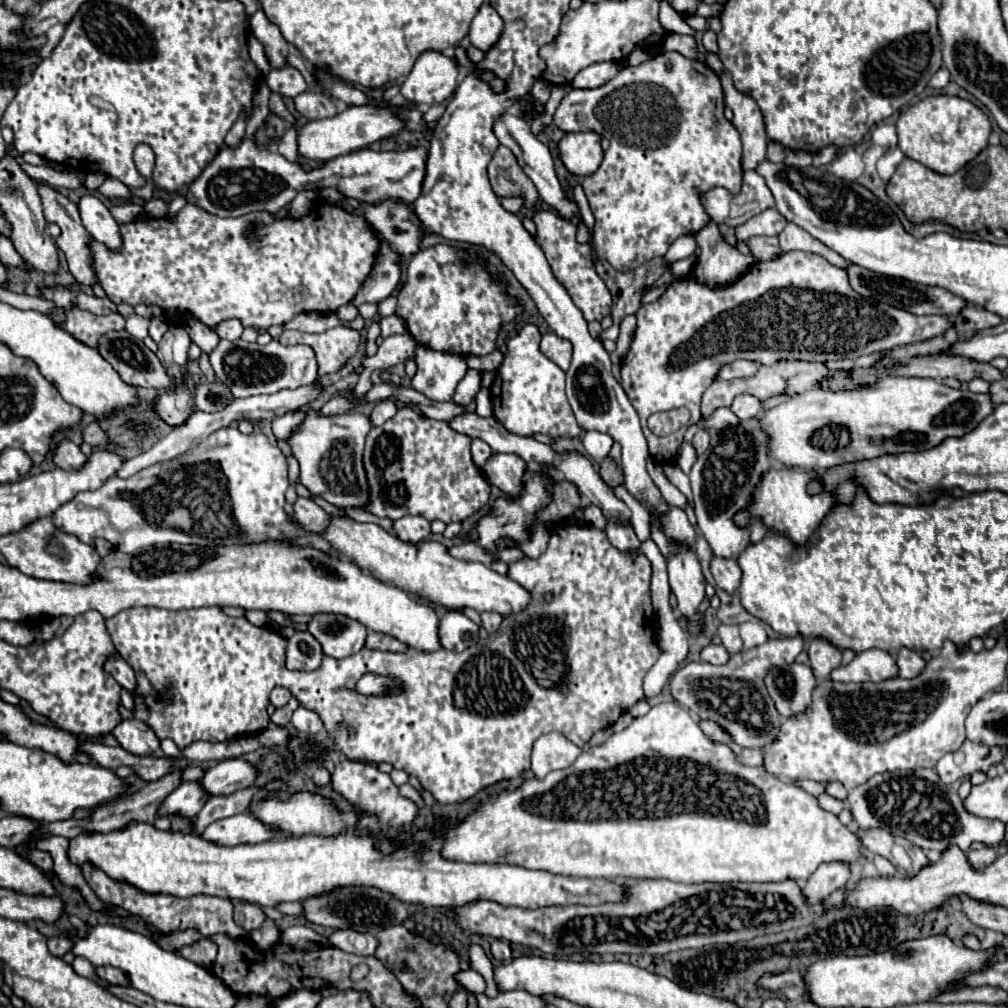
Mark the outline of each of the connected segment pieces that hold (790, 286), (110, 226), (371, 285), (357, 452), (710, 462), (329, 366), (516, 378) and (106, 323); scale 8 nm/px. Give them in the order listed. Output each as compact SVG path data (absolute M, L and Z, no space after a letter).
M789 251L771 261L757 261L749 273L745 273L737 283L731 283L729 287L711 289L697 283L695 279L679 279L669 285L657 301L643 305L637 311L637 329L631 349L621 363L621 385L635 411L639 413L651 457L657 463L667 463L669 459L673 461L677 457L687 427L681 427L673 435L659 437L653 435L647 427L649 415L687 407L691 411L689 425L699 423L701 395L717 379L717 371L721 371L725 363L733 363L737 359L749 359L761 365L773 365L783 359L821 363L857 359L861 355L891 351L901 345L927 341L943 335L949 329L953 329L953 323L947 317L917 317L909 311L857 295L849 283L847 271L833 267L821 255Z
M85 195L79 203L79 213L85 229L95 241L105 243L111 251L121 251L123 239L121 239L119 223L111 217L109 209L97 197Z
M381 235L377 237L381 245L375 255L375 265L369 279L361 285L361 291L357 291L351 301L355 307L361 307L363 303L381 303L395 291L401 279L401 255L397 255L397 251L393 251L393 247L389 247Z
M309 409L301 429L289 439L293 455L301 465L299 481L313 495L335 507L365 509L369 505L369 483L363 467L363 443L369 429L371 421L367 415L343 413L335 417L319 417Z
M717 409L703 425L711 431L709 449L695 461L689 479L695 499L695 515L697 527L711 545L715 557L737 559L741 551L749 545L749 529L739 529L733 523L733 513L747 507L751 499L751 491L759 481L759 475L771 467L765 445L767 435L761 431L757 417L749 421L741 421L733 415L731 409Z
M335 327L319 335L309 335L301 331L283 331L279 343L305 343L313 347L319 363L319 377L337 373L347 365L347 361L357 353L361 345L361 335L349 327Z
M527 323L507 343L507 353L491 385L493 415L507 431L513 431L513 435L545 433L551 437L577 437L581 429L565 397L565 371L539 351L541 337L539 327Z
M69 309L67 311L67 317L65 317L65 331L71 333L75 339L79 339L81 343L89 345L89 347L97 347L97 339L107 333L107 331L113 331L113 329L123 329L125 325L125 319L119 315L119 313L111 313L111 315L95 315L95 313L89 313L89 311L81 311L81 309Z

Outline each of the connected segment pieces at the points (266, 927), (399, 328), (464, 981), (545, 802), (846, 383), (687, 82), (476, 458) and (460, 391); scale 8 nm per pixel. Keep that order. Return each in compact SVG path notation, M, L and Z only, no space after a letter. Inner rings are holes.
M265 919L259 929L251 931L251 941L255 943L257 949L261 949L261 947L263 947L263 949L269 949L271 945L275 945L275 941L277 941L279 935L281 935L281 933L279 933L275 921L273 921L273 919Z
M391 315L381 321L381 337L389 337L393 333L399 333L399 335L407 333L407 325L399 315Z
M465 969L465 971L455 973L455 981L461 981L461 985L471 993L483 993L485 991L483 977L473 969Z
M673 701L659 703L659 705L651 707L647 715L635 717L627 729L623 729L621 733L613 733L603 745L591 747L589 751L581 753L571 767L561 769L561 771L551 771L543 781L529 779L515 791L505 791L501 795L489 797L489 801L481 809L469 813L469 817L463 823L455 825L453 821L449 821L445 837L447 837L447 841L443 845L443 857L447 857L447 859L469 861L469 863L511 863L511 865L521 865L527 869L545 869L545 871L559 873L559 875L613 879L613 881L629 881L629 879L669 879L669 881L679 881L679 883L785 881L785 879L807 881L809 875L813 875L813 871L821 863L841 861L841 863L855 865L855 863L865 861L865 855L861 853L863 847L861 847L859 835L855 831L851 831L847 825L843 825L837 819L837 815L823 811L813 795L809 795L807 791L803 791L791 783L783 783L775 775L767 773L763 767L739 765L729 747L711 743L699 729L699 725L691 719L689 711ZM653 755L655 755L655 765L653 765L653 761L649 765L637 763L637 759L647 759Z
M835 369L831 371L821 383L821 389L829 389L829 391L853 391L853 389L865 389L871 387L879 377L867 377L867 379L853 379L851 377L853 369Z
M665 51L665 53L655 55L649 61L641 63L639 67L631 67L631 65L623 67L609 83L605 83L605 85L601 85L597 89L573 89L569 95L563 97L559 109L555 111L555 117L553 117L555 125L561 131L565 131L565 133L571 133L571 131L595 131L601 137L605 137L605 139L611 141L611 147L607 149L605 159L599 165L599 169L593 175L581 179L581 185L583 185L585 195L589 199L591 211L595 215L595 251L597 251L597 259L609 261L617 271L631 271L631 269L639 267L641 263L645 263L645 261L649 261L649 259L653 259L657 255L665 255L667 249L671 247L671 243L677 237L695 235L699 229L703 229L711 221L709 215L705 215L705 207L701 207L701 199L699 199L701 193L711 191L713 187L725 187L731 195L737 195L737 191L741 191L741 179L743 179L743 169L741 169L741 139L739 139L739 133L733 127L733 123L727 121L725 115L723 115L723 107L725 107L723 97L721 97L721 111L719 111L719 89L721 89L719 77L705 63L691 61L691 59L683 57L677 51ZM667 61L671 63L671 69L665 67Z
M473 439L471 441L471 455L473 455L473 463L477 467L483 467L483 463L491 457L491 447L483 441L483 439Z
M469 369L469 371L467 371L467 375L465 375L465 377L461 379L461 383L457 385L457 391L455 391L455 395L453 395L453 401L455 401L457 405L461 405L461 407L469 405L469 403L475 399L475 395L477 395L479 387L481 387L479 383L481 383L479 371Z

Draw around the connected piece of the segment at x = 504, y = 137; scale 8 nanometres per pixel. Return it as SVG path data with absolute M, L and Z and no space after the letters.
M505 113L505 115L495 123L493 131L495 131L499 143L505 145L505 147L509 147L509 149L515 153L519 165L523 167L523 171L527 173L527 177L535 183L535 187L537 187L537 191L539 191L539 197L541 197L549 207L553 207L563 219L577 219L577 217L579 217L579 205L577 205L573 199L569 199L567 193L563 191L563 187L561 187L561 183L559 183L559 179L557 179L557 175L555 175L555 169L553 169L551 153L549 153L547 145L541 143L541 141L531 133L529 123L523 121L521 117L515 117L515 115L511 115L511 113Z

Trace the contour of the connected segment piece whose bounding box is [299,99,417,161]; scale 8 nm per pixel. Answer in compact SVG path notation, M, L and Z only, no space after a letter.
M373 101L373 103L365 103L365 105L349 105L345 111L337 113L335 117L329 119L321 119L321 121L311 121L301 129L299 135L299 153L313 159L313 161L327 161L357 149L365 149L375 141L387 139L397 135L401 129L405 129L405 123L399 115L399 109L417 109L415 103L403 101L403 105L395 105L391 101Z

